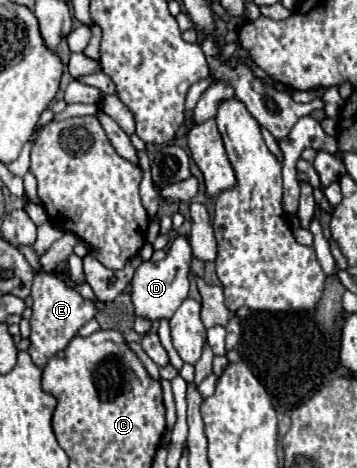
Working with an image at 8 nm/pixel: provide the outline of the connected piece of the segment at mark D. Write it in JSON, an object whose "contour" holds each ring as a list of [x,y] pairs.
{"contour":[[[179,236],[171,242],[165,260],[141,262],[131,280],[131,302],[135,316],[147,318],[151,322],[171,318],[171,314],[175,314],[175,310],[183,304],[189,292],[189,270],[191,270],[189,262],[191,262],[191,244],[185,236]]]}

